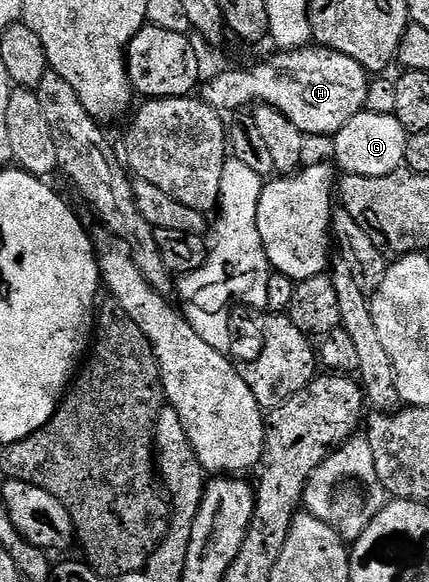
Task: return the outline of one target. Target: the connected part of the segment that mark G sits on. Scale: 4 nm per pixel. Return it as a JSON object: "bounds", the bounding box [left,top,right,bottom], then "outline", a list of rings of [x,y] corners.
{"bounds":[333,109,409,175],"outline":[[[366,109],[357,112],[342,129],[334,132],[334,139],[333,163],[343,175],[391,175],[404,166],[403,158],[407,155],[407,143],[409,147],[409,132],[395,120],[394,115],[382,115]]]}

